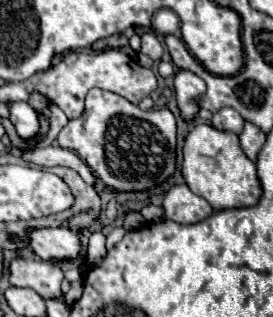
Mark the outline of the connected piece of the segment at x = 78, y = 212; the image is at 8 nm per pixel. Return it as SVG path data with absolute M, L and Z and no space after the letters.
M52 167L50 171L56 173L56 175L60 175L60 177L68 183L68 187L72 189L72 193L74 193L74 197L76 197L76 203L74 203L68 211L43 217L50 219L44 219L44 221L40 221L40 219L34 220L32 227L42 227L42 225L58 227L58 225L62 225L62 227L70 227L70 229L72 229L72 227L86 227L86 225L90 225L90 223L100 215L100 197L98 197L98 193L96 193L96 189L94 189L92 185L84 183L84 179L82 179L74 169L70 169L70 167Z

